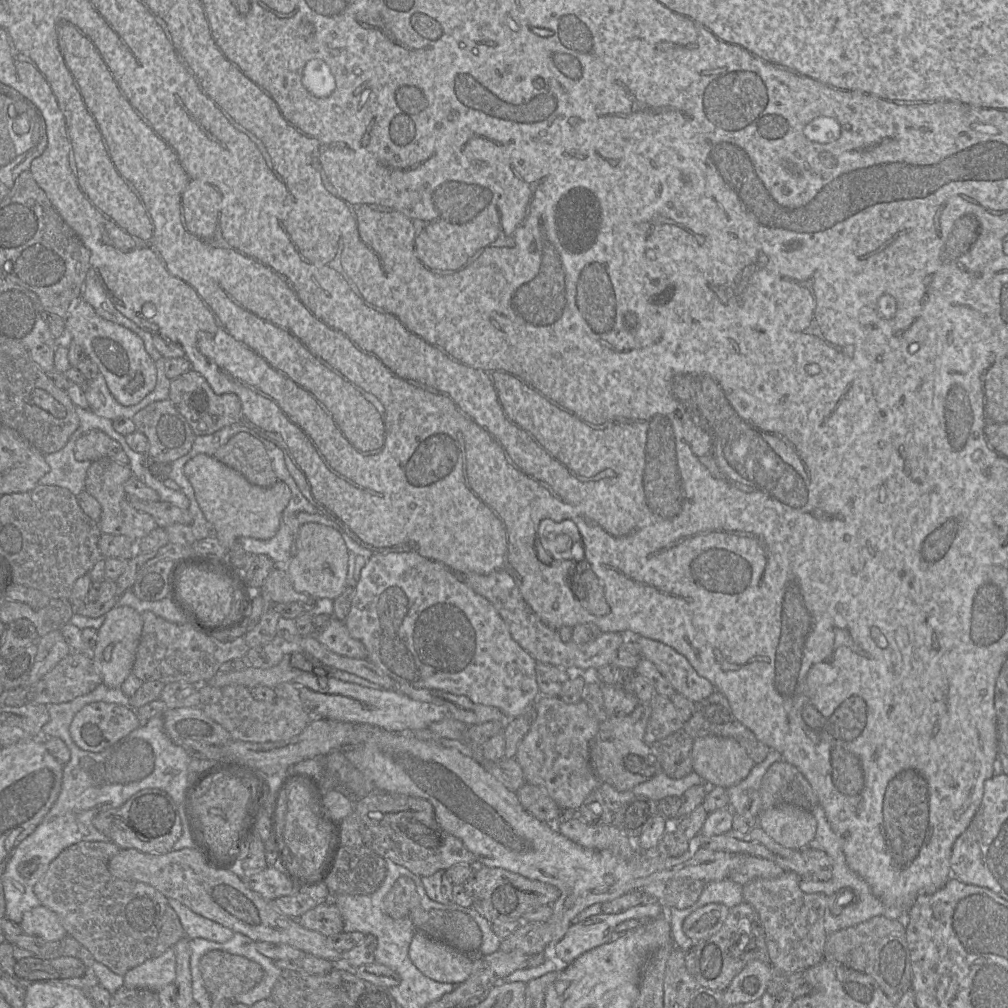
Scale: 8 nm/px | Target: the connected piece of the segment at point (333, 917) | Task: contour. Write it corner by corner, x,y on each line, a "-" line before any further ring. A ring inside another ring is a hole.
320,903
297,920
304,928
326,937
343,932
343,919
336,904

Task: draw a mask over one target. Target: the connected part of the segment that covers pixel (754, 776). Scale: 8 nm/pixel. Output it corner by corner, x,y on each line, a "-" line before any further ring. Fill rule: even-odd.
770,750
763,762
755,763
745,779
727,788
729,797
728,808
733,813
758,819
762,813
762,799
760,795
762,778
773,763
782,760
783,757
778,751

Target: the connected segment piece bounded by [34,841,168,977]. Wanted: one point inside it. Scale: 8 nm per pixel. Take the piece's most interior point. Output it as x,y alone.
118,921

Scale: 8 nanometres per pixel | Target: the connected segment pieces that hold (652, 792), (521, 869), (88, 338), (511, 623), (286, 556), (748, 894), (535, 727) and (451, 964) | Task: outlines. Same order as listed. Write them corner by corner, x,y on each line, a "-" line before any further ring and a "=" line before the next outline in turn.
694,771
680,779
670,778
661,772
649,781
635,786
631,791
635,796
645,796
658,802
669,796
681,797
690,787
704,782
703,778
=
380,730
379,733
376,733
372,738
368,739
366,742
357,745
357,746
344,746
344,755
346,758
364,775
365,779
368,779
373,783
377,791
390,793
390,794
402,794
413,797
423,798
429,801
433,808
437,822
439,825
448,833
459,838
466,848
475,856
477,865
484,865
487,867
497,867
503,868
510,872
520,874
531,880
538,880
547,884
555,886
560,891
559,898
552,904
553,914
549,921
547,922
548,926
551,929
552,933
552,943
550,945
555,945
559,942
568,931
569,927
572,925
573,919
586,908
600,903
612,901
616,898
623,896
624,894
641,891
645,886
652,884
654,882
661,882
670,879
677,878
692,878
702,880
704,882
709,881
718,881
724,878
728,878
728,875
731,870
733,870
739,864
739,859
742,855
749,855
744,853
731,853
725,851
714,851
707,850
704,848
691,848
685,854
679,857
667,857
660,855
656,849
654,851
636,851
636,854
630,859
623,859
616,856
610,851
607,850
591,850
584,848
570,839
563,836
554,826
554,824
547,824
535,818
529,812
527,812
521,805
519,798
516,792
508,790
502,783
500,783
493,775
486,771
475,759
465,756
456,749
443,747
434,741
425,741
416,738
413,733
393,733
386,730
=
84,299
79,300
65,318
66,339
78,344
104,376
114,398
132,406
152,392
157,382
155,361
145,349
143,340
128,328
99,316
=
495,571
488,575
475,573
456,574
460,580
477,594
486,598
507,624
511,637
537,662
550,664
561,669
599,669
612,663
615,655
626,640
626,634
602,633
594,641
576,644
562,642
559,632
546,625
524,600
514,579
505,571
=
282,521
277,534
269,540
258,540
249,537
238,539
243,548
254,555
264,554
270,557
277,569
285,569
291,560
292,532
290,527
=
785,871
777,878
751,880
742,888
744,901
757,911
762,922
771,966
774,972
784,975
809,969
824,959
824,947
827,940
824,913
828,906
828,896
824,893
804,893
799,887
800,880
801,877
795,872
=
539,696
535,707
537,718
518,745
515,759
523,770
526,784
541,787
559,807
578,810
590,793
600,785
590,763
590,746
601,723
583,700
576,704
567,704
559,697
=
419,931
413,936
408,955
426,977
441,983
462,984
472,972
474,958

